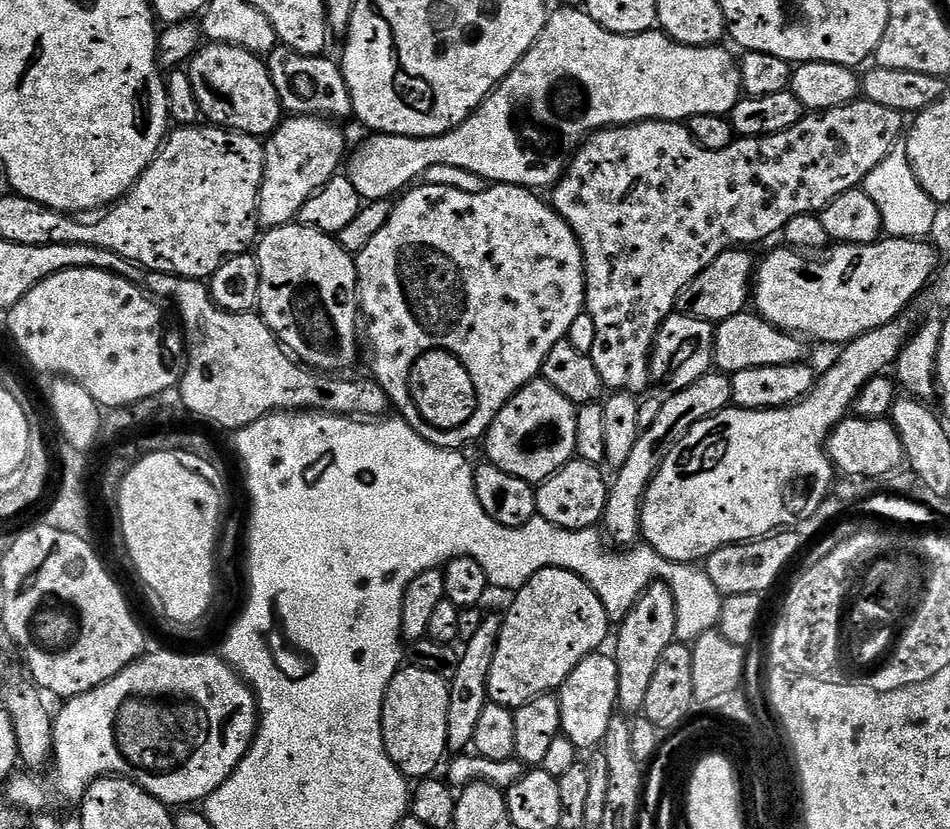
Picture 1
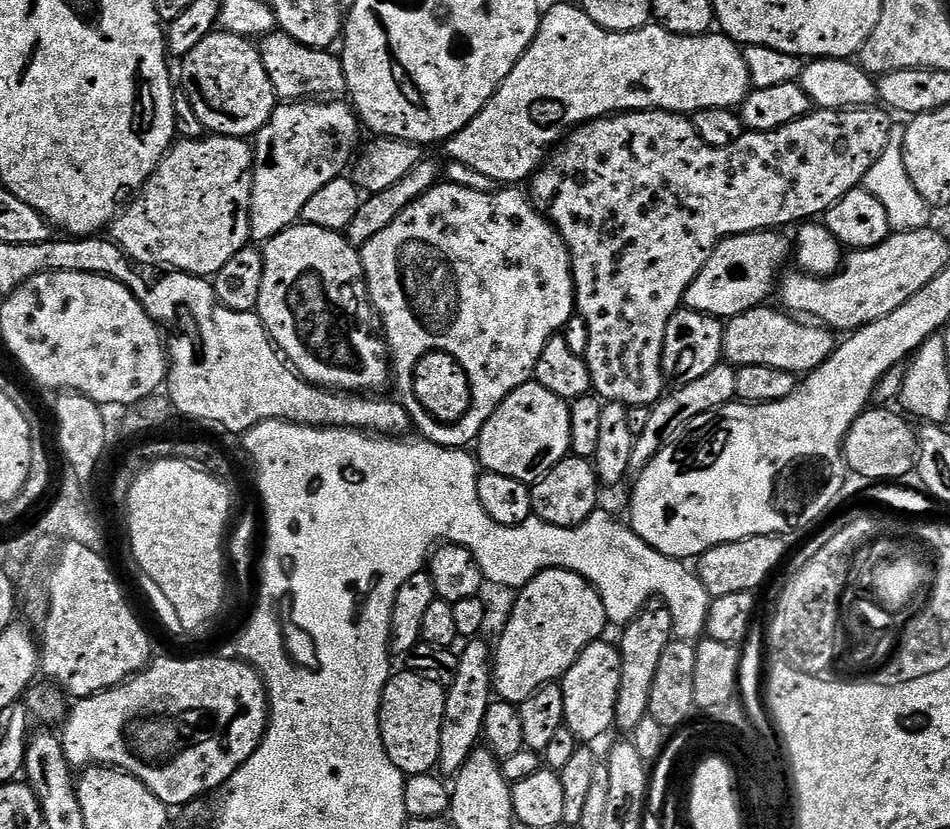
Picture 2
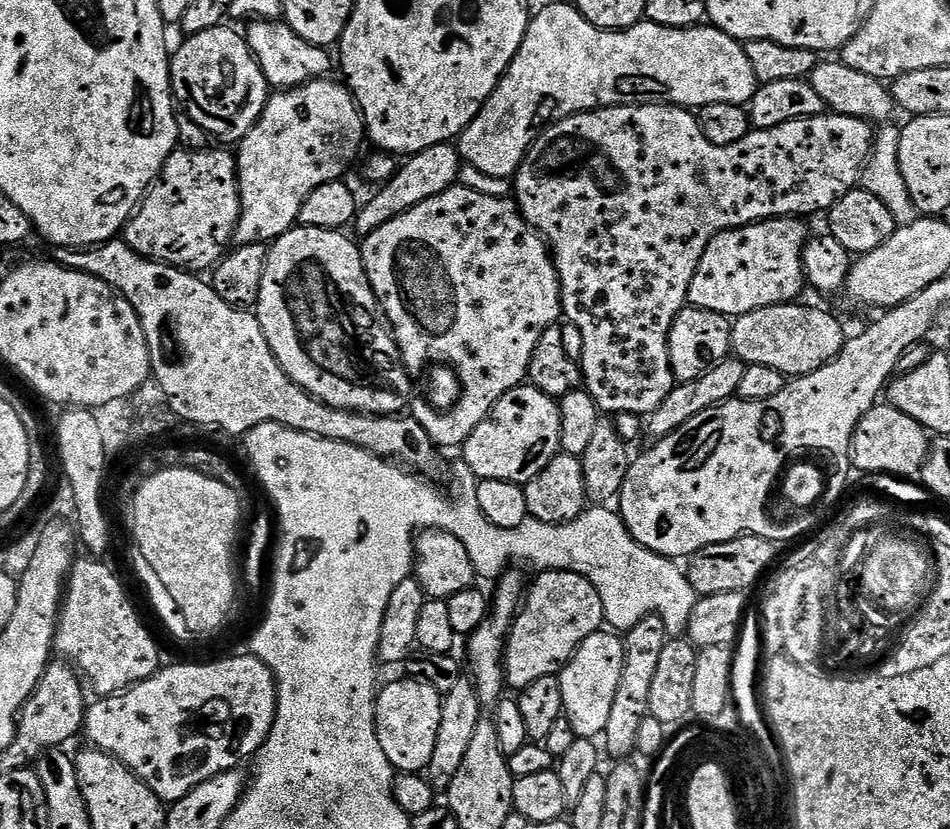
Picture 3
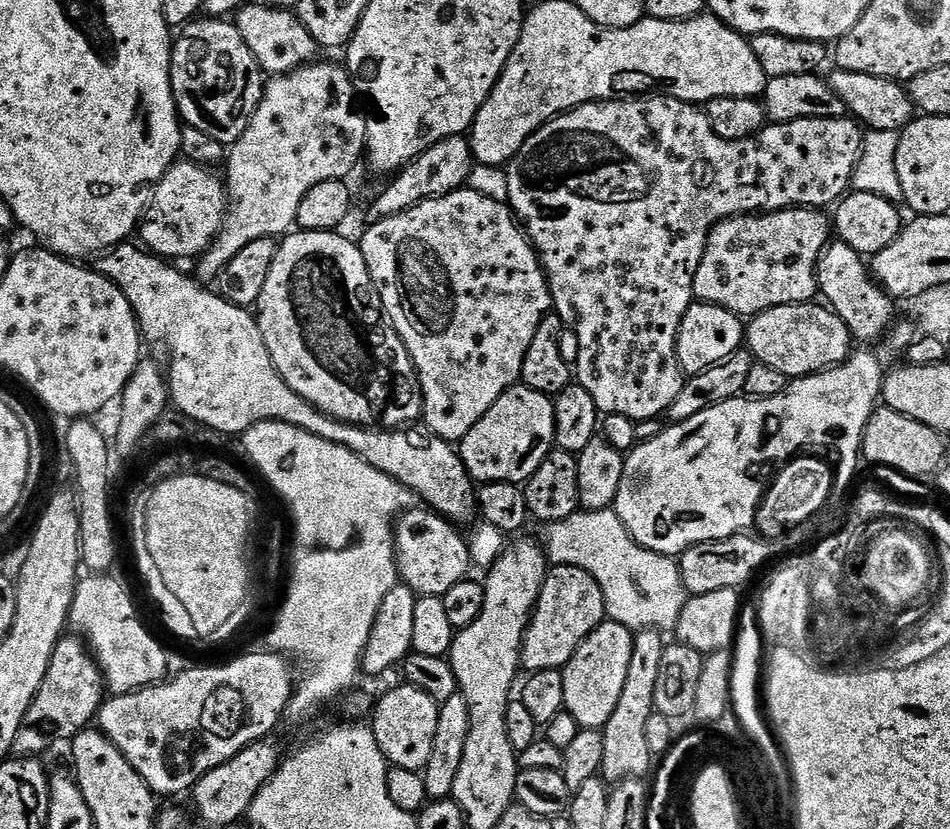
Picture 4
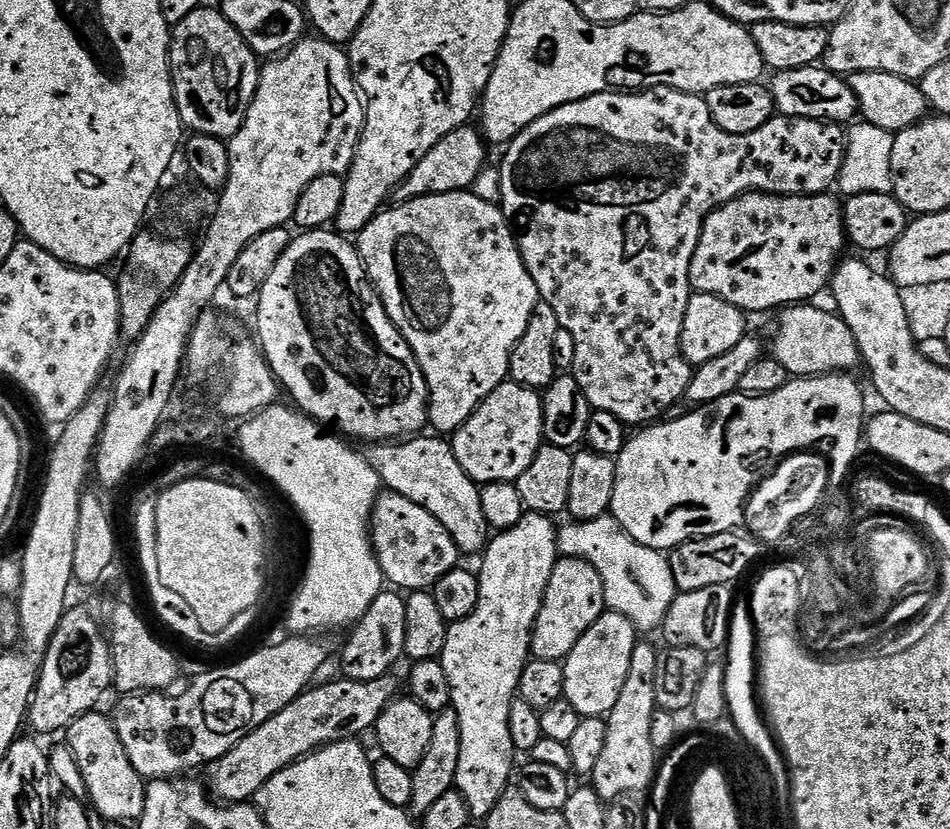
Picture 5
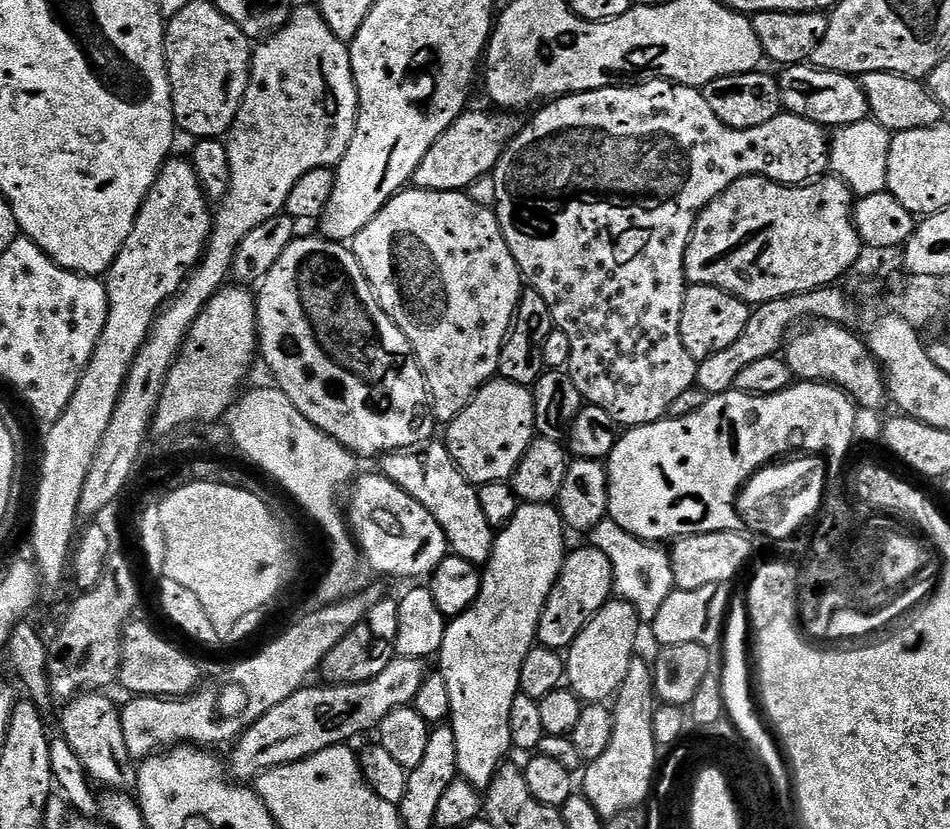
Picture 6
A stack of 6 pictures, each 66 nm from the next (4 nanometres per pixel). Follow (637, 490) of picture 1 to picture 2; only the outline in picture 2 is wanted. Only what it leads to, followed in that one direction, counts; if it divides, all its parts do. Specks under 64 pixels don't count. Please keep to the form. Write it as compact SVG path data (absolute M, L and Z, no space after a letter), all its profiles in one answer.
M722 362L714 366L714 370L702 374L702 378L694 378L694 382L679 385L672 390L676 392L669 391L657 404L651 405L650 423L646 426L646 430L642 430L642 434L636 438L634 454L630 454L629 473L638 474L642 471L666 444L683 433L687 424L694 422L694 418L721 408L723 404L733 403L736 400L737 382L736 368L727 362Z

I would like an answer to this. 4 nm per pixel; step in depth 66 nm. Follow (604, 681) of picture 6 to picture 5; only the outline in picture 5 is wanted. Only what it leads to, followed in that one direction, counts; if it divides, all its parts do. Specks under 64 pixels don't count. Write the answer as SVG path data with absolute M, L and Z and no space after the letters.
M611 610L604 611L598 622L578 638L578 646L570 650L562 663L566 674L564 699L578 710L581 718L604 718L614 710L614 702L618 702L618 694L622 694L622 686L626 686L626 674L630 674L630 658L637 642L638 630L630 618Z

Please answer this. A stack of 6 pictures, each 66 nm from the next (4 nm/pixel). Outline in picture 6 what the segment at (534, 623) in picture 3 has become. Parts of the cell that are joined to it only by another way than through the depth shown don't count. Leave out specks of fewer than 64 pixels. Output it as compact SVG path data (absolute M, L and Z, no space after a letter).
M591 546L580 548L577 552L569 551L564 558L564 569L560 571L560 577L552 588L552 597L548 600L548 605L544 607L544 613L536 631L537 641L544 646L551 646L557 650L563 649L571 644L574 638L578 638L578 634L588 625L588 621L597 616L602 610L602 606L613 599L613 596L614 585L610 558L606 558L606 554L602 554L602 550Z

